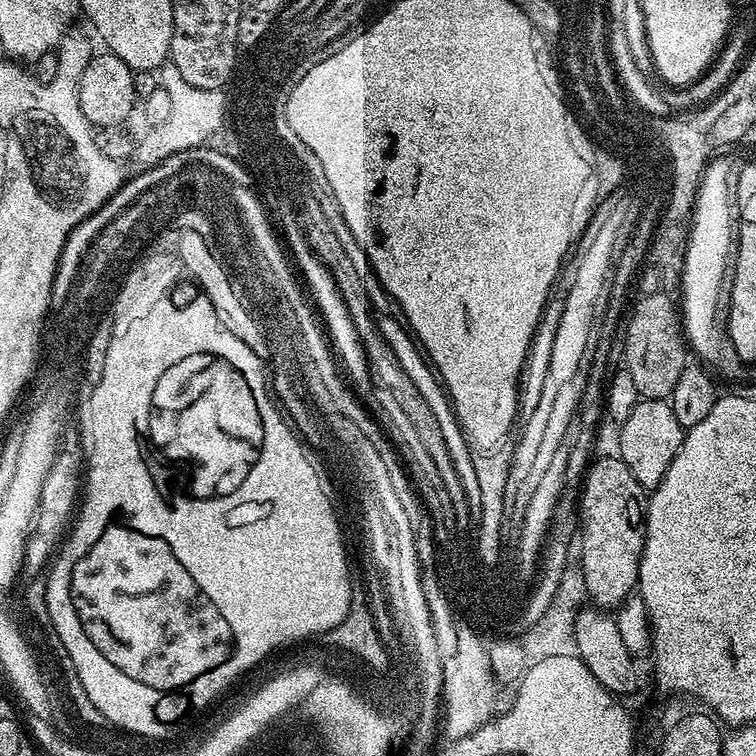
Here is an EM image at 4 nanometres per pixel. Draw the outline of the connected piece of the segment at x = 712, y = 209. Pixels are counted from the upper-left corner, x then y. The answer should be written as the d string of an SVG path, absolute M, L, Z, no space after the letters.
M715 159L704 169L696 191L695 209L691 215L691 229L688 237L688 249L685 252L682 293L683 334L691 351L701 356L699 359L713 373L733 376L740 380L744 376L745 361L738 358L734 342L722 334L722 320L716 317L716 307L720 304L720 287L725 287L726 273L730 268L730 257L734 252L734 229L738 224L736 207L736 182L734 168L728 160Z

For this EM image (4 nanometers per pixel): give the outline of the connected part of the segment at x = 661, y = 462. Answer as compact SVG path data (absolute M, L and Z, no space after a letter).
M641 399L639 404L630 410L630 418L626 418L624 424L619 425L620 452L619 459L638 478L640 487L645 490L656 488L662 482L666 470L670 470L670 462L678 454L682 446L686 429L674 418L674 410L667 399L647 400Z

